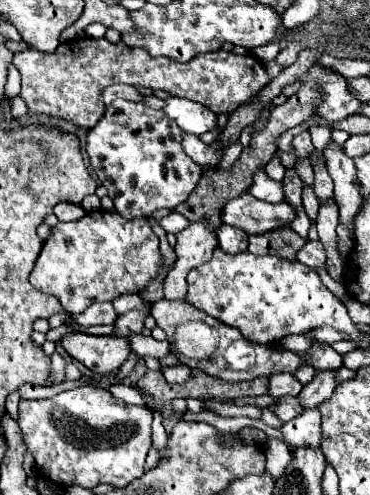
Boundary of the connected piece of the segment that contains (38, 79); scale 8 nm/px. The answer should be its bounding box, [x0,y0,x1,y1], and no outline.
[16,39,270,127]

